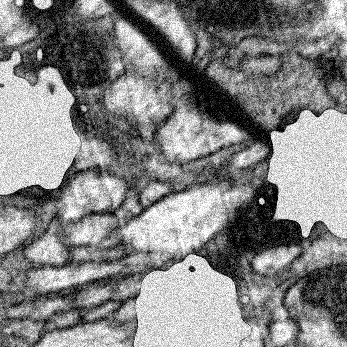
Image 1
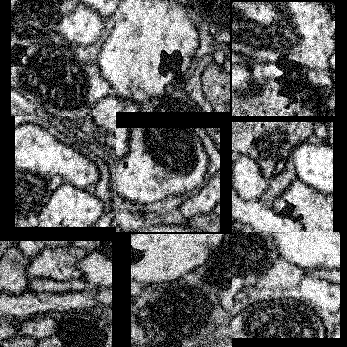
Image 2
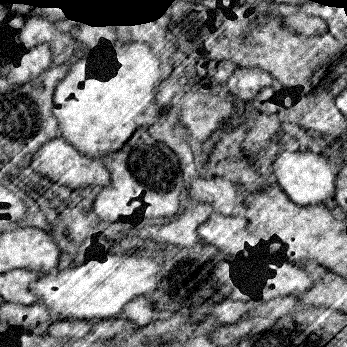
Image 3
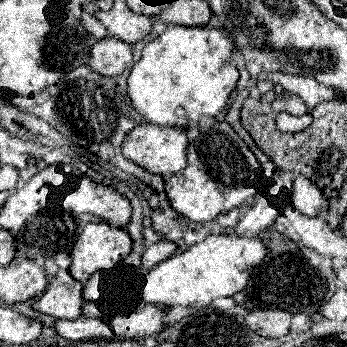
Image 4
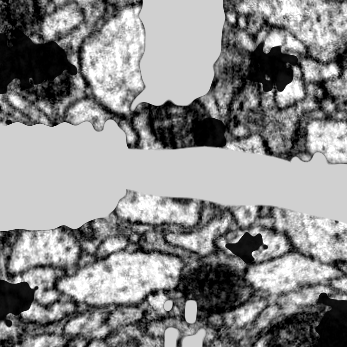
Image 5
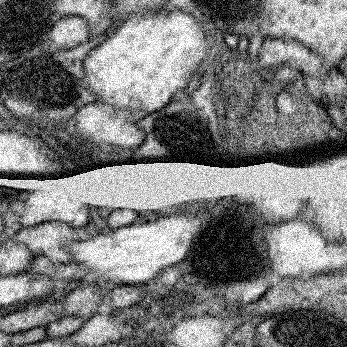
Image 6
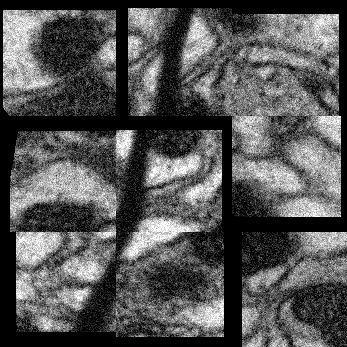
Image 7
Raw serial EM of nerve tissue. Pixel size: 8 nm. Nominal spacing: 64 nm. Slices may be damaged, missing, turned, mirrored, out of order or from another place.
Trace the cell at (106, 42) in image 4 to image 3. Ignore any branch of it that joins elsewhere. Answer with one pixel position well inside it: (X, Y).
(28, 67)

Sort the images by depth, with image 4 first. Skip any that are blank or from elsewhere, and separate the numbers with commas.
4, 2, 1, 7, 6, 5, 3

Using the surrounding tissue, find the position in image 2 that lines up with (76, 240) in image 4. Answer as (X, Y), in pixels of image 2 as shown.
(50, 200)

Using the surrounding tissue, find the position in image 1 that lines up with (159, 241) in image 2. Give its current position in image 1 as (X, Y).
(188, 206)

